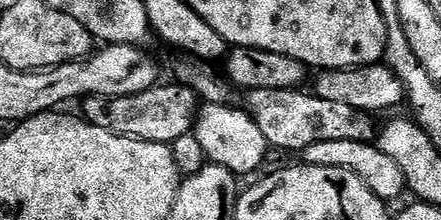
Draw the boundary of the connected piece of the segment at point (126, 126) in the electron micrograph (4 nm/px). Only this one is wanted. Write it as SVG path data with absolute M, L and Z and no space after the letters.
M161 82L158 83L156 88L148 88L134 96L87 96L84 97L82 104L85 105L79 109L80 115L89 124L99 126L116 136L126 136L143 142L168 145L172 145L177 138L192 133L199 111L199 98L197 95L191 89L184 88L182 84L176 82L170 82L170 84Z

